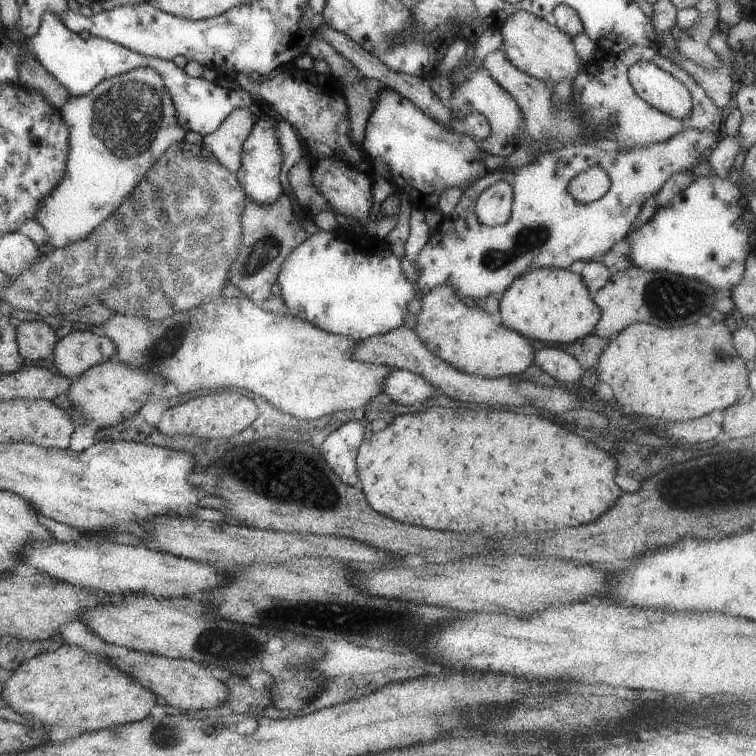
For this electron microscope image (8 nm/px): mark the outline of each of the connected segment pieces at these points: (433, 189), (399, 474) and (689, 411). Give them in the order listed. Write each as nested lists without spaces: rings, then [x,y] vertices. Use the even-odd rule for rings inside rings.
[[[383,89],[378,92],[377,102],[371,109],[364,128],[364,137],[359,145],[369,158],[381,158],[391,170],[389,181],[395,190],[403,190],[409,193],[409,201],[412,207],[423,209],[435,208],[439,195],[451,187],[460,188],[467,183],[476,181],[489,172],[485,166],[482,155],[485,154],[478,143],[491,136],[491,128],[487,119],[477,111],[471,111],[462,119],[451,114],[450,123],[444,125],[427,116],[407,98],[391,89]]]
[[[427,408],[419,412],[407,413],[395,417],[383,430],[373,432],[359,445],[355,455],[358,487],[362,490],[369,506],[379,514],[395,519],[400,523],[417,525],[440,531],[481,532],[483,535],[510,535],[512,537],[526,533],[548,533],[555,529],[576,527],[593,522],[603,514],[622,493],[614,483],[617,470],[616,460],[602,448],[591,444],[589,440],[571,434],[569,430],[541,418],[541,416],[523,416],[507,410],[453,410],[453,408]]]
[[[639,321],[622,328],[610,338],[595,367],[599,382],[612,388],[615,402],[621,408],[655,422],[676,423],[708,415],[712,410],[722,411],[736,403],[748,390],[745,363],[733,346],[732,333],[722,322],[708,326],[695,323],[683,328],[659,328]]]

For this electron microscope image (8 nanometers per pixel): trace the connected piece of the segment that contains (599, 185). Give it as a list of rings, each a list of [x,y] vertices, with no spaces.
[[[594,166],[576,174],[568,182],[567,190],[577,202],[588,203],[603,196],[609,187],[608,174],[600,166]]]

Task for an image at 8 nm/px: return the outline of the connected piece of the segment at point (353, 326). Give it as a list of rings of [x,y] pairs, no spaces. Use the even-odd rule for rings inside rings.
[[[339,227],[332,231],[320,230],[287,255],[276,282],[290,316],[358,343],[403,325],[408,302],[417,290],[401,274],[399,261],[383,240],[348,233]]]

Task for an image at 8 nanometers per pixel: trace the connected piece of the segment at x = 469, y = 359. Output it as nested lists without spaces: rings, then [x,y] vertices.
[[[440,284],[428,293],[421,295],[419,299],[421,306],[419,312],[415,314],[415,334],[422,340],[424,347],[429,352],[437,355],[437,358],[450,364],[458,371],[484,379],[496,379],[502,376],[519,375],[534,362],[535,351],[531,349],[530,341],[525,336],[504,327],[502,324],[494,324],[489,315],[481,309],[467,307],[459,300],[450,286]]]

